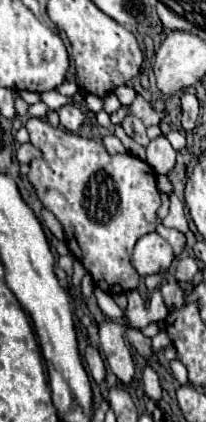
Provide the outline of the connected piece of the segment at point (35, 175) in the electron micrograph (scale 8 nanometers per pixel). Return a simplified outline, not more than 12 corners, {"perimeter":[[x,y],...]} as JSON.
{"perimeter":[[25,127],[29,185],[95,285],[133,291],[155,231],[153,167],[101,141]]}

